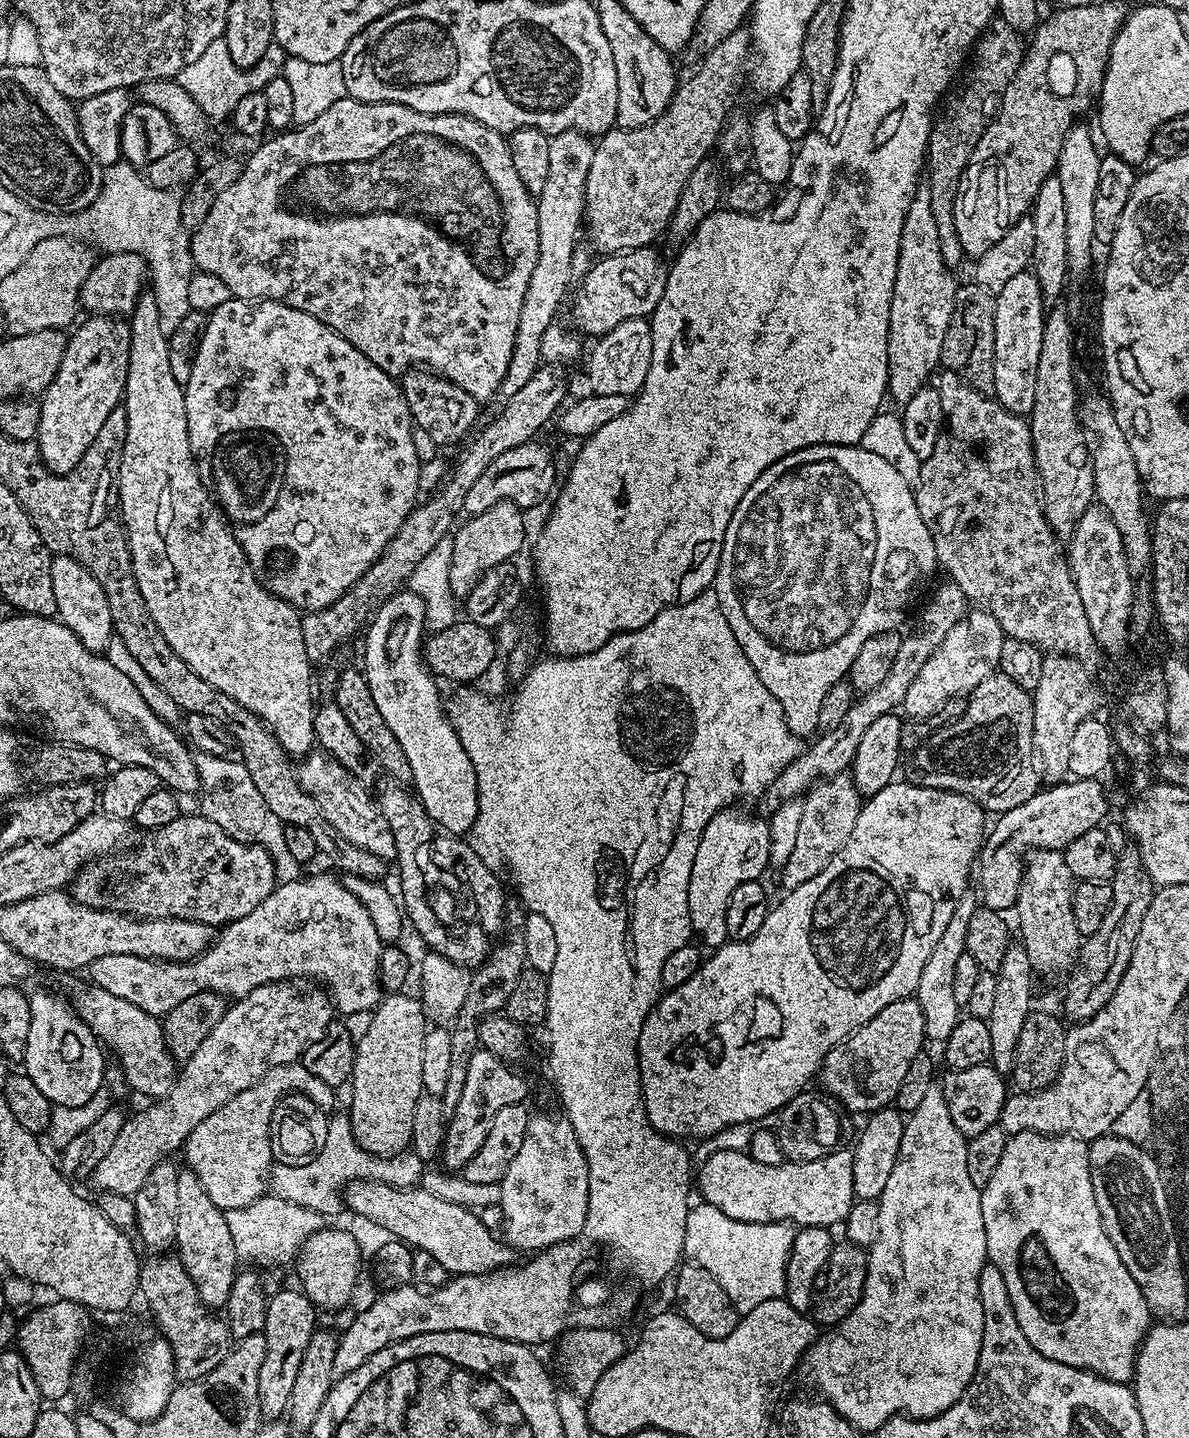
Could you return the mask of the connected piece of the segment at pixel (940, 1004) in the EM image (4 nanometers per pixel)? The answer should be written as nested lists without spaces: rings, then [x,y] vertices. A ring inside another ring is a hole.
[[[965,894],[956,901],[956,909],[950,923],[946,925],[946,930],[942,930],[942,938],[934,942],[934,950],[930,950],[926,966],[922,966],[922,978],[918,978],[914,999],[922,1006],[924,1035],[929,1041],[948,1040],[950,1030],[954,1030],[962,1015],[962,1005],[954,998],[954,966],[966,951],[966,930],[970,926],[970,914],[974,914],[977,906],[977,897],[972,894]]]

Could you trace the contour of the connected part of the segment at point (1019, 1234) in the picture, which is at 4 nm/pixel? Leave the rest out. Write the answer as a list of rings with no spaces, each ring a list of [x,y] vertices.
[[[1013,1132],[1006,1142],[1006,1150],[1002,1150],[1002,1159],[994,1170],[994,1175],[986,1186],[980,1189],[982,1202],[982,1222],[986,1226],[986,1250],[988,1259],[998,1270],[1002,1270],[1002,1278],[1006,1278],[1006,1290],[1010,1294],[1010,1302],[1014,1306],[1014,1314],[1018,1318],[1018,1326],[1022,1326],[1022,1334],[1026,1334],[1026,1342],[1038,1350],[1046,1358],[1054,1362],[1062,1362],[1066,1366],[1084,1368],[1095,1376],[1105,1376],[1119,1384],[1128,1384],[1136,1371],[1136,1354],[1144,1338],[1148,1334],[1154,1316],[1150,1311],[1146,1298],[1130,1278],[1130,1270],[1118,1258],[1118,1250],[1114,1250],[1114,1242],[1110,1242],[1110,1234],[1106,1234],[1106,1226],[1102,1226],[1102,1214],[1098,1214],[1098,1202],[1094,1194],[1092,1181],[1092,1163],[1088,1153],[1089,1141],[1080,1140],[1077,1136],[1043,1136],[1037,1132]]]

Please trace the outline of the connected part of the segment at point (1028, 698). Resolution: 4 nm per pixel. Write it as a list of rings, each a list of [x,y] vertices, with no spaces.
[[[997,670],[978,682],[966,703],[964,713],[953,724],[938,729],[913,754],[907,779],[923,788],[941,788],[968,796],[988,814],[1014,810],[1038,790],[1032,751],[1032,693]]]

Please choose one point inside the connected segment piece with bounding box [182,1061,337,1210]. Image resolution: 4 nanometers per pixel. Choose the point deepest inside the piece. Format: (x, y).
(230, 1153)

